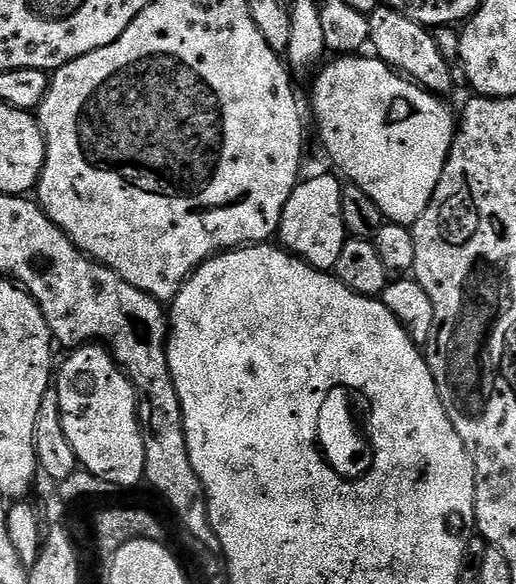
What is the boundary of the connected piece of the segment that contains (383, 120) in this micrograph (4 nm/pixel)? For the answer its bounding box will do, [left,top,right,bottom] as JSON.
[314,55,456,227]

